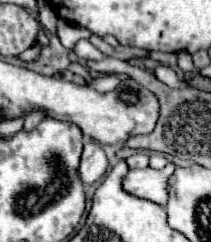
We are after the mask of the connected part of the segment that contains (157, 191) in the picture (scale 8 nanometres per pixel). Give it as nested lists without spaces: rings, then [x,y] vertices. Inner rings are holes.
[[[167,164],[163,170],[155,168],[143,168],[143,170],[129,170],[123,178],[123,186],[129,194],[151,200],[159,206],[165,206],[169,200],[169,188],[167,180],[173,174],[175,166]]]

